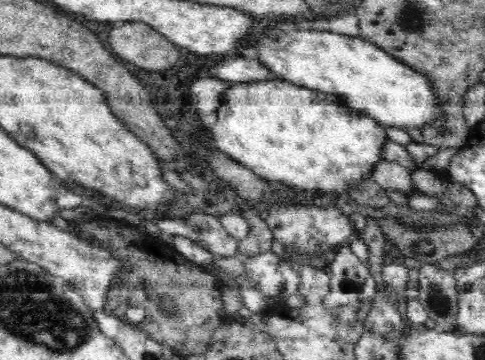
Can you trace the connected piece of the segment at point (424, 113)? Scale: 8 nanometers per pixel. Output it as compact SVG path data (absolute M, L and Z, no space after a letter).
M311 28L287 33L267 29L265 33L263 43L257 45L259 62L283 80L320 93L343 96L350 108L376 119L383 127L421 128L430 125L439 115L437 96L429 80L361 36Z

